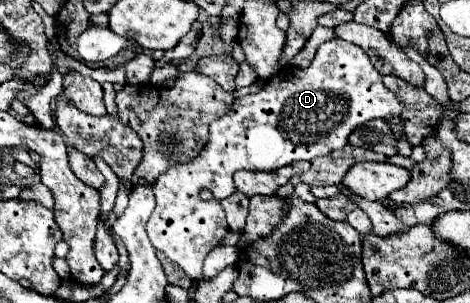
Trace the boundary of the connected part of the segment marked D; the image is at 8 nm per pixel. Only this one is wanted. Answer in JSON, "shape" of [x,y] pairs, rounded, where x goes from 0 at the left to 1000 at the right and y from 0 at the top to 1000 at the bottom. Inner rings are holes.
{"shape":[[[726,125],[696,132],[691,145],[679,152],[666,205],[653,224],[606,218],[585,251],[577,251],[547,310],[504,323],[491,343],[487,370],[449,409],[445,475],[432,488],[428,508],[402,541],[381,541],[360,554],[351,574],[343,574],[330,594],[326,634],[334,653],[334,680],[313,733],[313,772],[321,805],[334,825],[343,825],[355,851],[364,851],[372,871],[381,871],[402,917],[411,924],[428,917],[436,845],[466,805],[466,792],[487,759],[466,660],[500,634],[496,574],[504,561],[589,561],[628,528],[666,528],[674,515],[691,515],[704,495],[738,482],[743,442],[760,429],[768,409],[781,409],[785,396],[798,389],[828,389],[828,383],[853,389],[857,356],[862,356],[857,330],[849,317],[836,317],[836,304],[819,290],[815,251],[794,224],[772,158],[743,145]],[[432,620],[449,627],[457,660],[432,667],[423,653],[423,627]]]}

